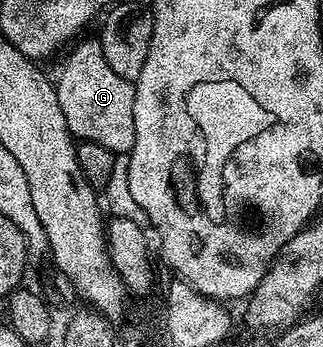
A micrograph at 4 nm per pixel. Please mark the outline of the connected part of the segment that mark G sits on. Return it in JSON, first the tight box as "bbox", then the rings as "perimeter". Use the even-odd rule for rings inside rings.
{"bbox":[54,36,136,155],"perimeter":[[[92,36],[85,42],[79,42],[67,51],[68,59],[60,70],[60,79],[57,77],[54,82],[58,105],[62,107],[62,116],[66,116],[66,128],[73,139],[102,144],[102,148],[110,148],[115,155],[128,154],[136,142],[136,87],[133,83],[122,80],[122,76],[118,76],[118,72],[106,64],[106,55],[102,53],[99,37]]]}

